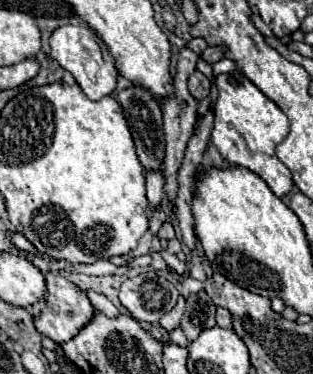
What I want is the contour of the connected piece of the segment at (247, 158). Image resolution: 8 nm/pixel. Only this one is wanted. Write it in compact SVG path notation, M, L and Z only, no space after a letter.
M240 71L230 75L218 75L218 101L214 105L214 129L210 135L212 145L232 165L244 165L260 175L276 197L284 197L292 189L292 175L288 167L274 155L276 145L288 135L288 119L250 79Z

